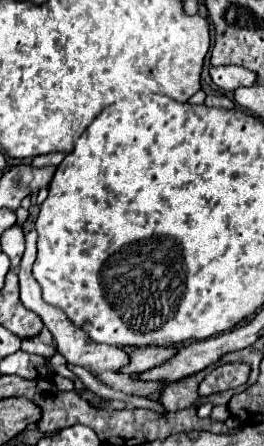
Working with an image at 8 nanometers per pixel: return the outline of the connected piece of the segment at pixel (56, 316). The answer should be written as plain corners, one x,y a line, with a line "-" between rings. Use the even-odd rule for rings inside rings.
29,231
29,233
25,235
25,239
27,239
27,249
25,249
25,255
23,255
21,265
19,265
21,301
23,301
23,305
25,305
27,309
35,311
35,313
43,319
45,327
53,333
53,339
55,339
55,343
57,343
57,347
59,347
59,353
67,359
67,363
85,367
87,371
91,371
93,375
97,375
99,381
103,381
105,385
109,385
109,387
113,387
113,389
123,391
125,395
141,395
141,397
147,397
147,395
151,395
153,391
159,391
159,387
161,387
159,383
143,383
143,381
137,381
135,377
117,373
119,367
123,367
123,365
129,361
129,357
127,357
127,353
125,353
123,349
113,347
113,345
105,345
105,343
95,343
95,341
91,341
87,333
83,333
83,331
81,331
79,327
75,327
73,323
69,323
69,319
65,317
65,313
61,313
61,309
57,309
57,307
45,303
45,301
41,299
41,287
39,287
39,283
35,281
35,277
33,277
33,273
31,273
31,267
33,267
35,257
37,257
37,245
35,245
35,241
37,241
37,231

